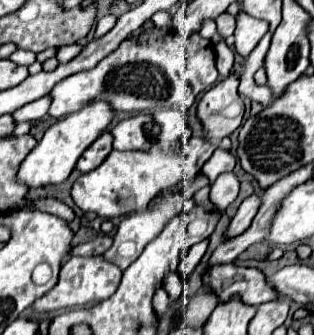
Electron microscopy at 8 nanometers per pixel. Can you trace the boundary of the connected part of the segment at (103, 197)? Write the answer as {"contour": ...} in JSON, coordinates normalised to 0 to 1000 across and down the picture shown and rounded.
{"contour":[[[611,406],[599,412],[599,430],[561,430],[529,448],[516,442],[408,448],[408,454],[357,448],[357,460],[306,507],[261,519],[236,543],[229,591],[261,633],[306,633],[325,651],[363,651],[363,645],[439,633],[471,615],[490,579],[567,549],[573,519],[580,519],[580,537],[592,519],[599,531],[618,531],[675,454],[682,454],[682,436],[643,418],[643,406]]]}

